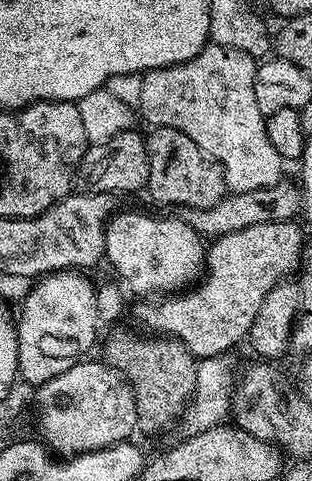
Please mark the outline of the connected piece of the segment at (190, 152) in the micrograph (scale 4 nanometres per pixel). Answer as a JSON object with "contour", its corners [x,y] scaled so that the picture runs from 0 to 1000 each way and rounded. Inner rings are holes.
{"contour":[[[500,264],[465,283],[468,324],[481,337],[474,376],[462,391],[506,422],[535,422],[548,435],[625,430],[667,435],[712,416],[731,391],[712,347],[676,322],[660,322],[615,285],[590,285],[548,264]]]}

